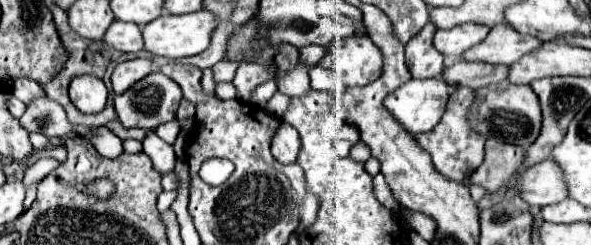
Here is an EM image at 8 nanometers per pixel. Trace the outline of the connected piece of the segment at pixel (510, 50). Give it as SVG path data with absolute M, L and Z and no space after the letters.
M495 25L489 35L475 47L467 49L461 59L463 61L481 61L491 65L511 65L529 53L531 49L539 47L541 41L537 37L527 37L509 29L509 25Z

